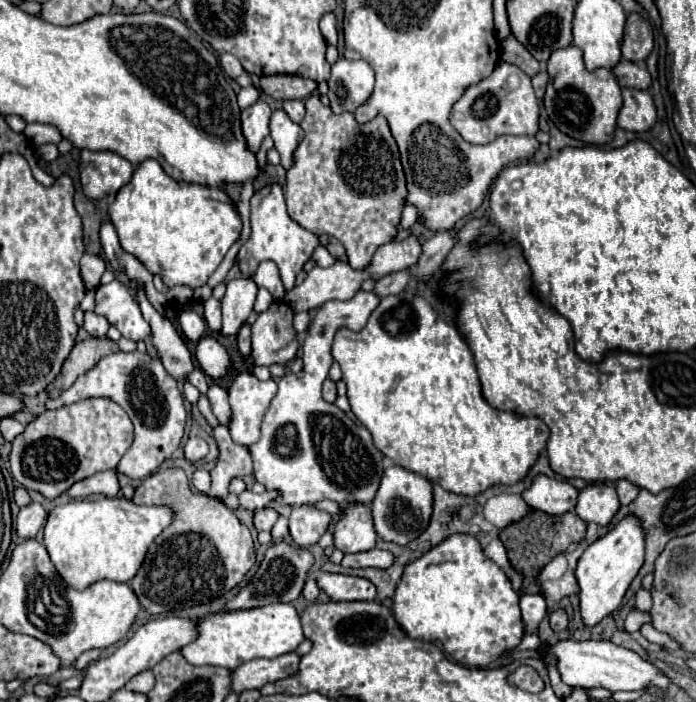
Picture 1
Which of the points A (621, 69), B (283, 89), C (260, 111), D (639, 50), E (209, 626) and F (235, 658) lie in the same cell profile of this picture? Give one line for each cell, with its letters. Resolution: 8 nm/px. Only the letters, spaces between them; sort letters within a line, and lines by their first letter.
A
B
C
D
E F

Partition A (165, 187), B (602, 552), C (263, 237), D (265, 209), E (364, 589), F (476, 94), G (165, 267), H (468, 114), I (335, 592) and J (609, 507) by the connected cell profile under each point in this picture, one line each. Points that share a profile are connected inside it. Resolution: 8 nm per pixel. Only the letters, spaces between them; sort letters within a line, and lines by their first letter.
A G
B
C D
E I
F H
J

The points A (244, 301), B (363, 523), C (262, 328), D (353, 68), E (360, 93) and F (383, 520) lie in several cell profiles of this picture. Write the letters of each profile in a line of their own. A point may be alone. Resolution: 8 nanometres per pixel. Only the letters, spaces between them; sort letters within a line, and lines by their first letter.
A
B
C
D E
F

